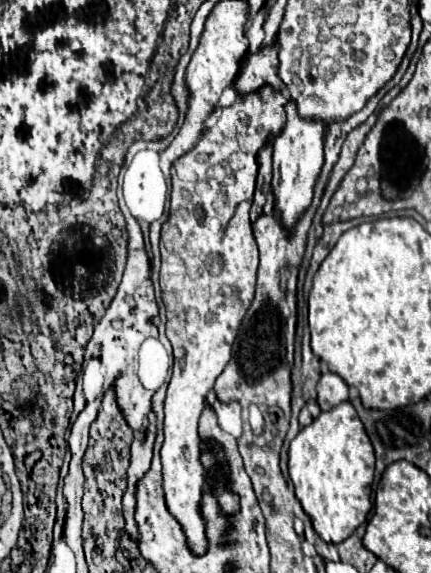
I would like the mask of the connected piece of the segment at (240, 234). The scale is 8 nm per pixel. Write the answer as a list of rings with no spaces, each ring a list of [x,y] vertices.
[[[263,87],[251,95],[237,95],[231,107],[221,111],[219,121],[209,127],[199,143],[171,167],[173,191],[169,219],[161,227],[161,299],[167,309],[167,339],[173,345],[173,375],[165,397],[165,421],[163,433],[165,441],[161,445],[161,467],[163,467],[163,493],[169,513],[179,521],[187,547],[193,555],[207,553],[205,519],[201,515],[201,495],[205,483],[205,469],[201,465],[201,439],[197,433],[197,423],[201,411],[207,405],[207,395],[213,391],[215,379],[221,375],[231,359],[231,347],[237,337],[239,325],[253,301],[255,275],[259,265],[257,243],[251,231],[249,209],[255,191],[257,177],[257,151],[267,139],[275,139],[285,123],[283,105],[287,97],[275,93],[271,87]]]

